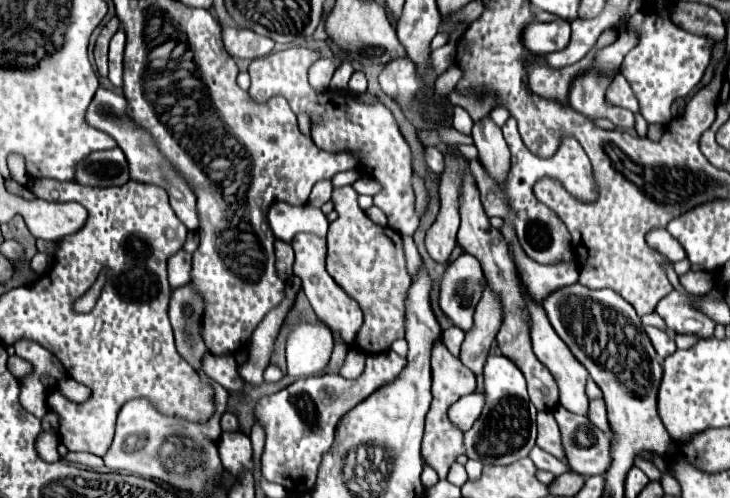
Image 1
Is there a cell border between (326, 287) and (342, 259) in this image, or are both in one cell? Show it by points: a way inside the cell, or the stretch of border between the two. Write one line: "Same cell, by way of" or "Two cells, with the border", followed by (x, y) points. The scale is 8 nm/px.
Two cells, with the border (326, 238), (327, 272), (351, 298), (354, 298), (359, 303), (363, 311), (364, 322), (361, 330), (359, 330), (355, 346)

